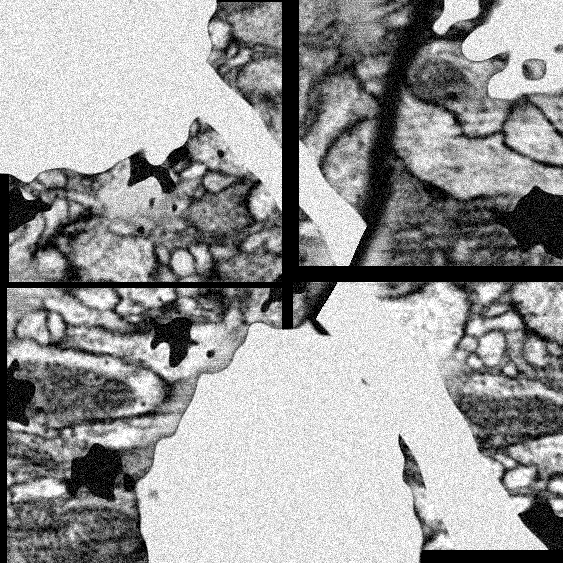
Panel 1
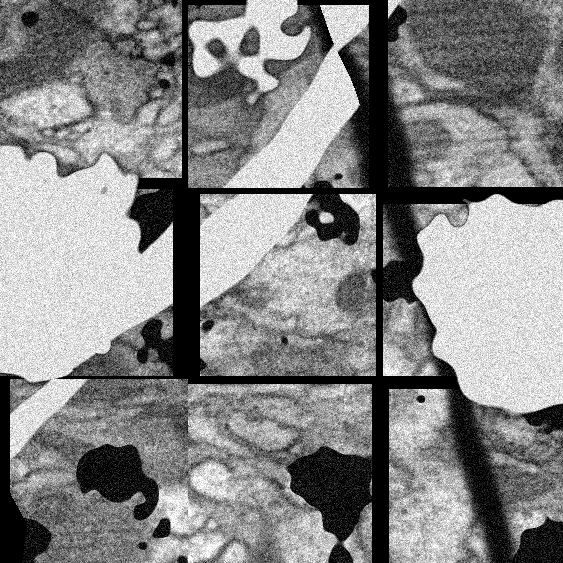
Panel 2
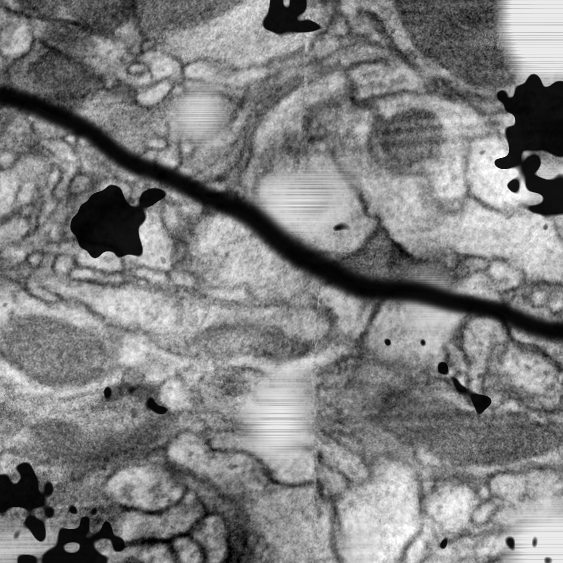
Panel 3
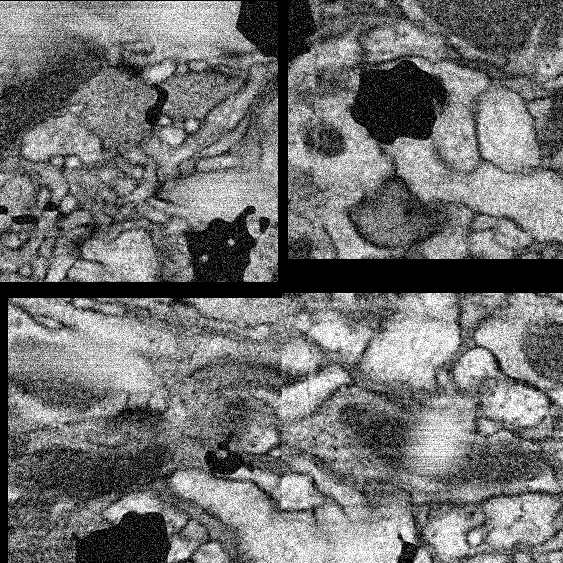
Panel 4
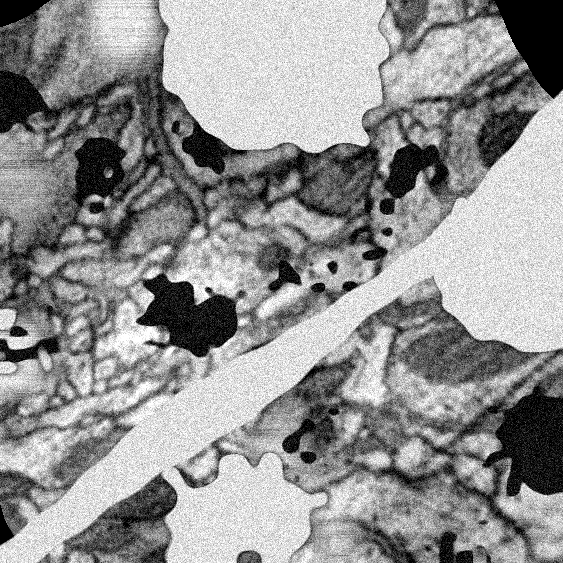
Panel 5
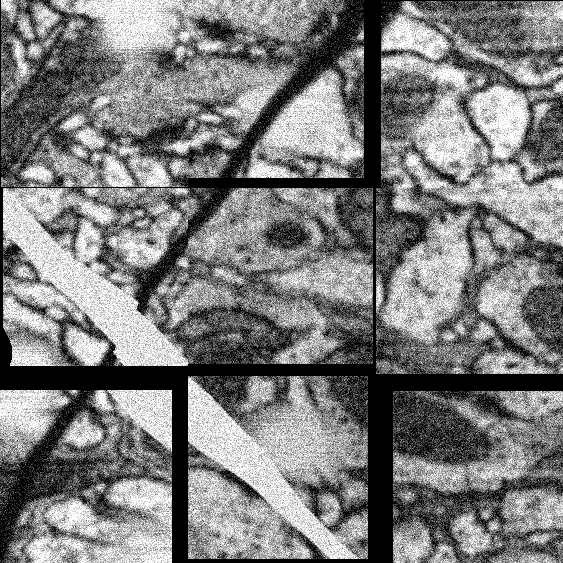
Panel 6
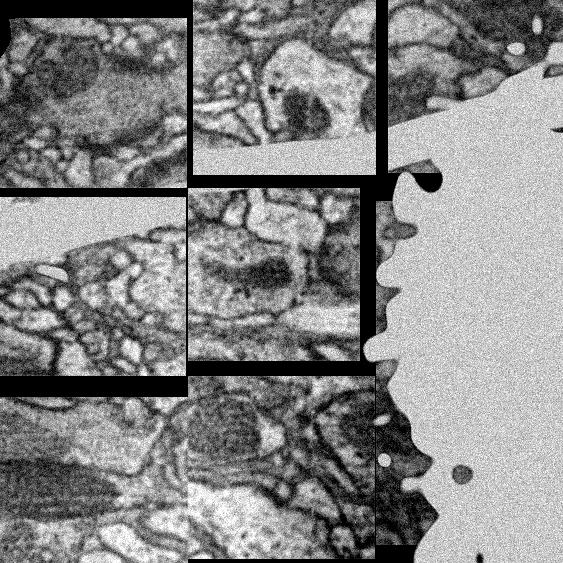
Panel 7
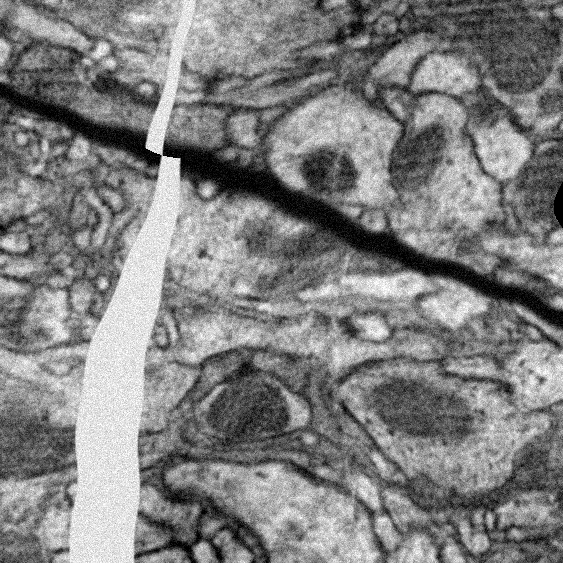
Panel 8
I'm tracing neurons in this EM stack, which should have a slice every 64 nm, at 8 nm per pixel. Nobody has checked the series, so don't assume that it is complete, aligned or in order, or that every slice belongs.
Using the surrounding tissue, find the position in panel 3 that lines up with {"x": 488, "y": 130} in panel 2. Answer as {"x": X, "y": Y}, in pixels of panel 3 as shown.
{"x": 479, "y": 126}

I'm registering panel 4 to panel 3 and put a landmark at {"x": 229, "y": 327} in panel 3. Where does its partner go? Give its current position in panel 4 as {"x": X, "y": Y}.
{"x": 232, "y": 356}

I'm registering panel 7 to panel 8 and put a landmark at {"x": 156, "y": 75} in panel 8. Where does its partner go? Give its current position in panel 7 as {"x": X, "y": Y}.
{"x": 167, "y": 42}

